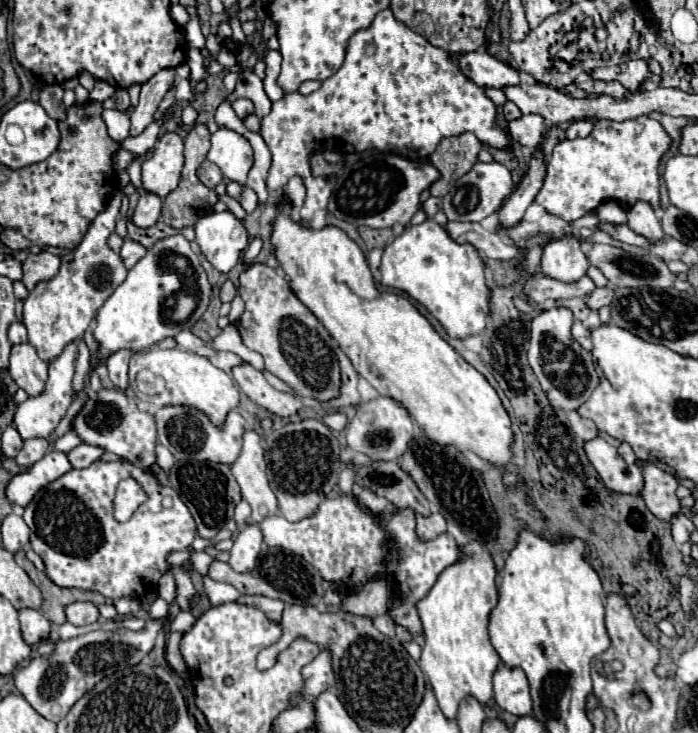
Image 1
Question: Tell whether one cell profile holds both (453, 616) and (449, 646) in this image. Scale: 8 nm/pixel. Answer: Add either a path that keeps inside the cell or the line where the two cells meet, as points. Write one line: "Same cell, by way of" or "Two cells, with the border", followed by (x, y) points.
Same cell, by way of (445, 644)

